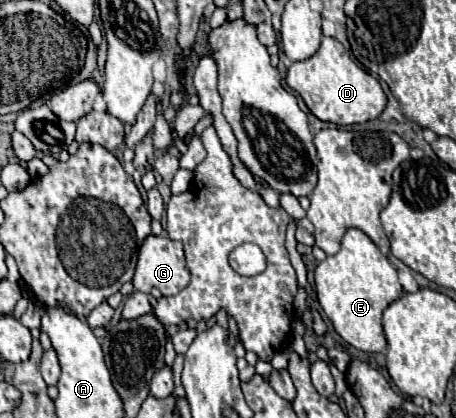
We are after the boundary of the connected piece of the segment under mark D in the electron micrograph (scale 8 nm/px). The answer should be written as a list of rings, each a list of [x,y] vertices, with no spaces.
[[[324,37],[320,49],[310,59],[292,63],[286,75],[286,83],[304,99],[308,109],[318,119],[334,125],[354,125],[372,121],[386,107],[386,95],[378,79],[358,67],[342,47],[342,43],[334,37]]]

